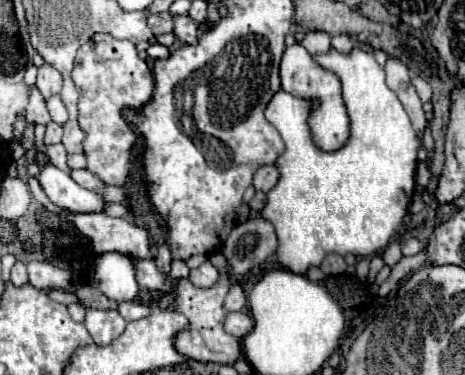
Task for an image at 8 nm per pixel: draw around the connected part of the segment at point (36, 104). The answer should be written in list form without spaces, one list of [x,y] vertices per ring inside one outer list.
[[[32,85],[28,89],[26,113],[28,113],[28,123],[42,123],[42,125],[50,123],[50,115],[46,111],[46,101],[44,101],[42,93],[36,89],[36,85]]]

